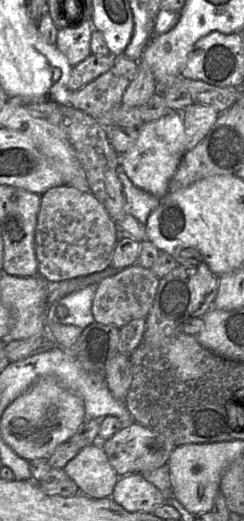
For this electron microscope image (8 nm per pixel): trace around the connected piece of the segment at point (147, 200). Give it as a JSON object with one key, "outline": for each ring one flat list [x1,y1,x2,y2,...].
{"outline":[[119,165,116,175,122,184,127,212,146,225,149,215,158,207,160,198,136,187]]}

